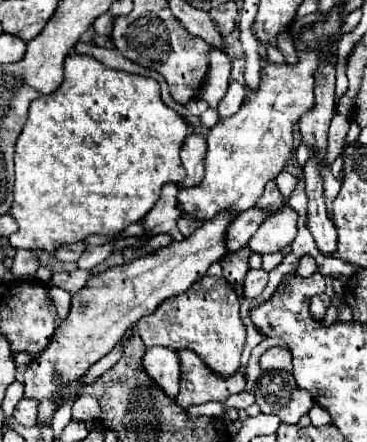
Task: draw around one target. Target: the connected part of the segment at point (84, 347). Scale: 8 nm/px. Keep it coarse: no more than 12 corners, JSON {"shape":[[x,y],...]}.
{"shape":[[235,211],[97,273],[29,363],[39,423],[135,321],[227,253]]}

